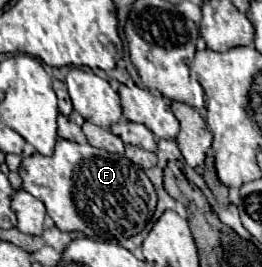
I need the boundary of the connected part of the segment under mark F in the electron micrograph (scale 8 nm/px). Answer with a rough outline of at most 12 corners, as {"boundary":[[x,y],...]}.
{"boundary":[[57,139],[19,165],[61,231],[127,239],[157,193],[123,155]]}

